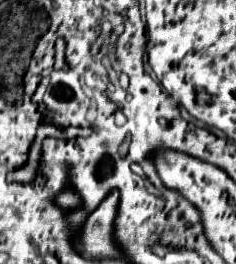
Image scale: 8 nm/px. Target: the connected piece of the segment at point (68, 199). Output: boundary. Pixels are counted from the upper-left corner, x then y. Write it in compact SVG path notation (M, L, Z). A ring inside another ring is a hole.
M65 189L63 193L59 193L57 203L59 203L63 209L75 209L75 207L79 205L79 197L77 197L71 189Z

